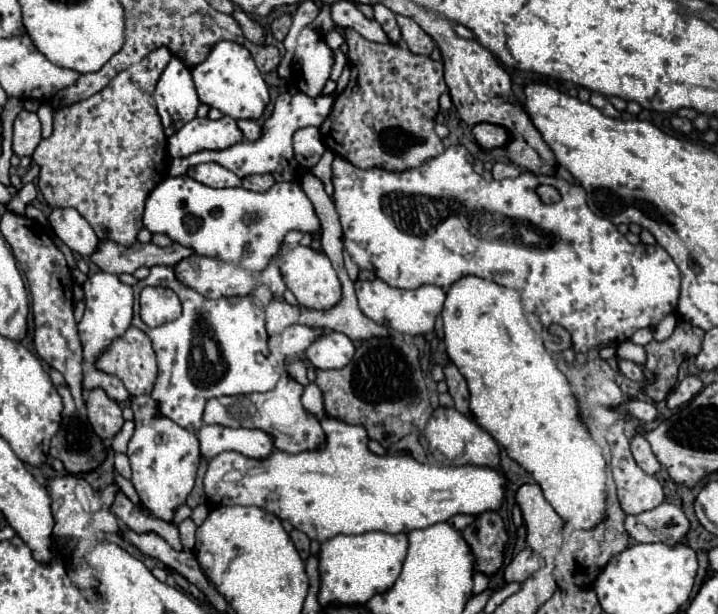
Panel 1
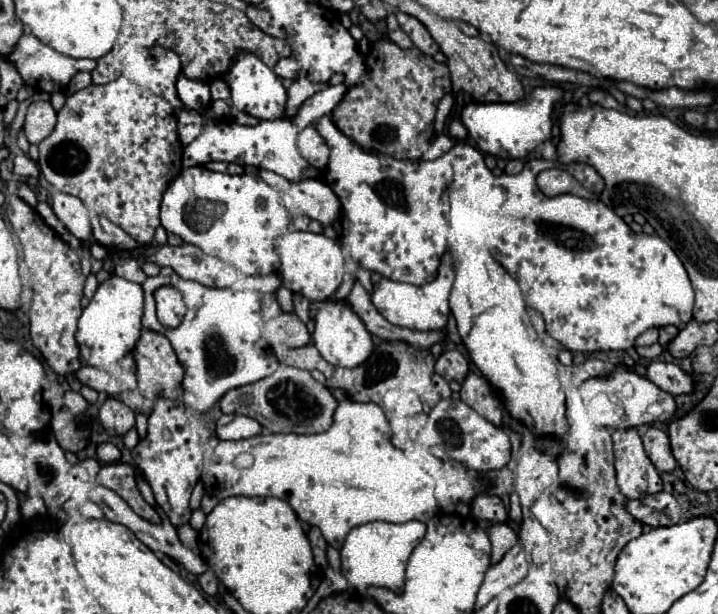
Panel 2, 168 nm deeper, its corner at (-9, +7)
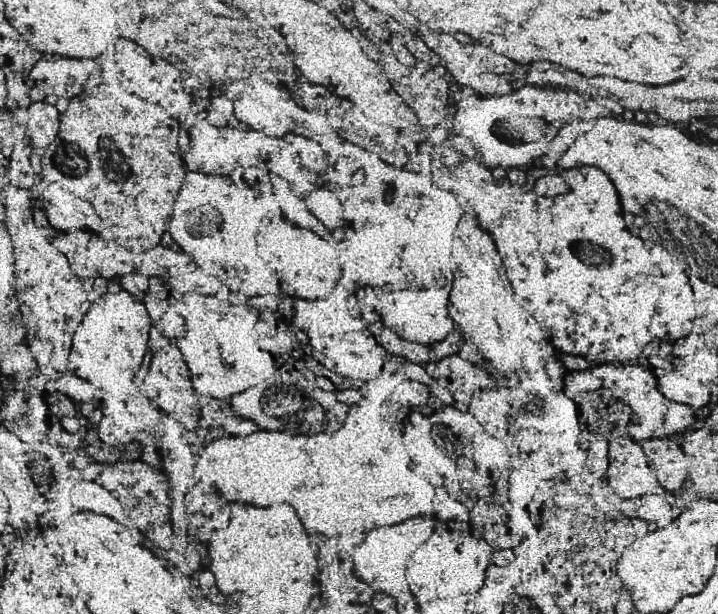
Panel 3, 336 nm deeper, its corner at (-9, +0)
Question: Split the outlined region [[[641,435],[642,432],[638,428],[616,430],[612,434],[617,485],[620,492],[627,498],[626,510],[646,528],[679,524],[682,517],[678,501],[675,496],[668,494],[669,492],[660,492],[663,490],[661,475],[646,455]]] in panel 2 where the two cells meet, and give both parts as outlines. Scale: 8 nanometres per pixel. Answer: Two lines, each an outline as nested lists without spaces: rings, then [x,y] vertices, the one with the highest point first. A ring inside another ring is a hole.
[[[638,428],[616,430],[612,434],[617,485],[631,500],[663,490],[661,475],[646,455],[641,435]]]
[[[656,492],[640,498],[627,499],[626,510],[646,528],[673,526],[682,521],[680,506],[669,492]]]

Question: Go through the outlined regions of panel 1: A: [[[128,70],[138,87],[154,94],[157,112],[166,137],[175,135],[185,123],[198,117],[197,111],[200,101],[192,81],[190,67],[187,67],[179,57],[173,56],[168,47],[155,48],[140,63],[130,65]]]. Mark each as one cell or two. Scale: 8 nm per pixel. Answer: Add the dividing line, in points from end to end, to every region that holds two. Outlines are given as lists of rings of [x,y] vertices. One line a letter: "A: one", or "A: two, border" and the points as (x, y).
A: two, border (174, 56), (162, 70), (155, 83), (153, 92)

